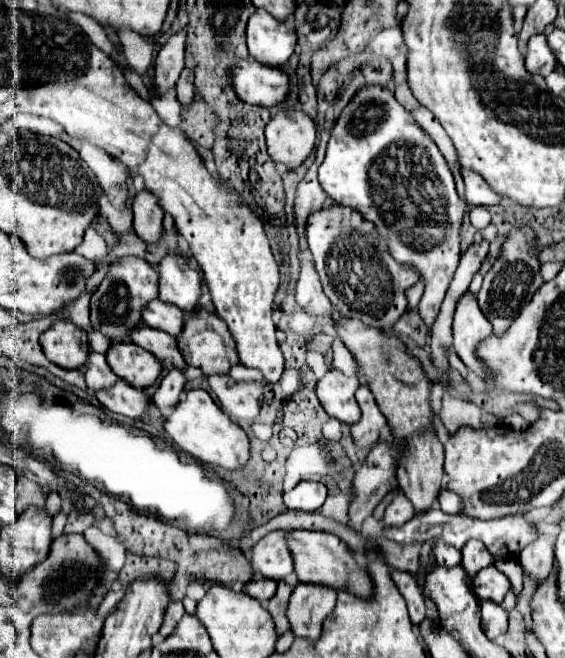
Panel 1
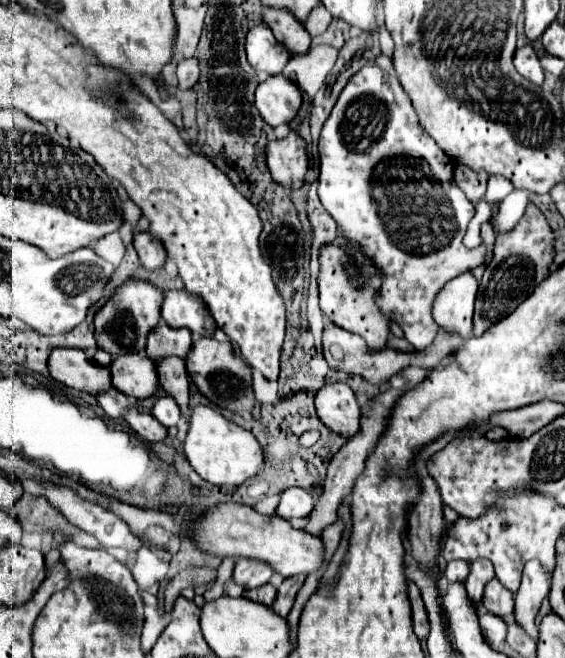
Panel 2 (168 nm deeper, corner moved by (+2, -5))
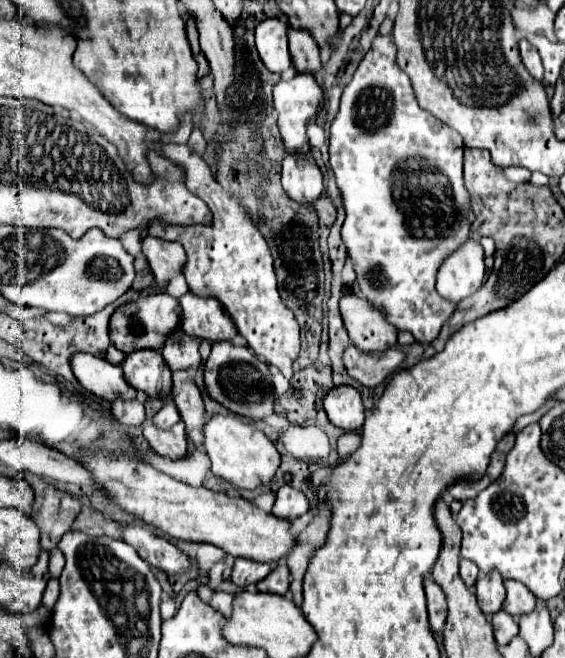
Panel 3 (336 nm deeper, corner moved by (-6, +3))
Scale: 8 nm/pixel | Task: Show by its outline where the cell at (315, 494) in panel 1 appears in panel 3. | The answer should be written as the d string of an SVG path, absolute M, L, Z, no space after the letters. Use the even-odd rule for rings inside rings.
M283 485L277 489L277 501L273 505L273 515L291 521L295 517L301 517L307 511L309 511L309 499L305 497L303 491L291 485Z

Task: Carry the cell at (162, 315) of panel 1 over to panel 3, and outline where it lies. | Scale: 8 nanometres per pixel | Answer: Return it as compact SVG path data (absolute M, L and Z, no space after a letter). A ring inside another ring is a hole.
M175 331L173 335L167 337L167 341L161 349L161 355L171 371L191 369L201 363L199 345L201 345L201 339L185 335L183 331Z

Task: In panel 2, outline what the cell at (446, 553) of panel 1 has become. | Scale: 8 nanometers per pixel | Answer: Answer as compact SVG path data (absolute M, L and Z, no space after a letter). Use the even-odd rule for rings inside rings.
M455 561L455 563L447 563L445 569L443 569L443 577L449 579L449 581L459 581L459 583L465 583L469 575L469 563L467 561Z

